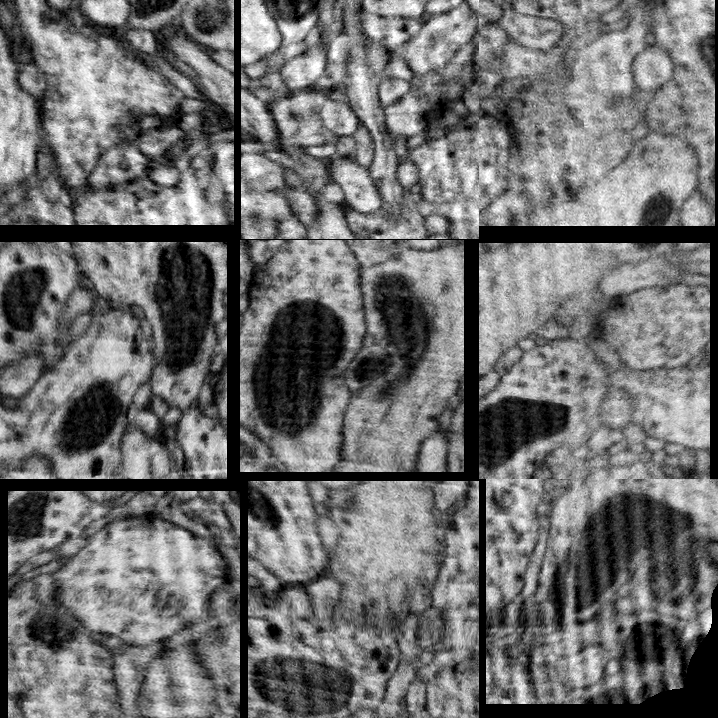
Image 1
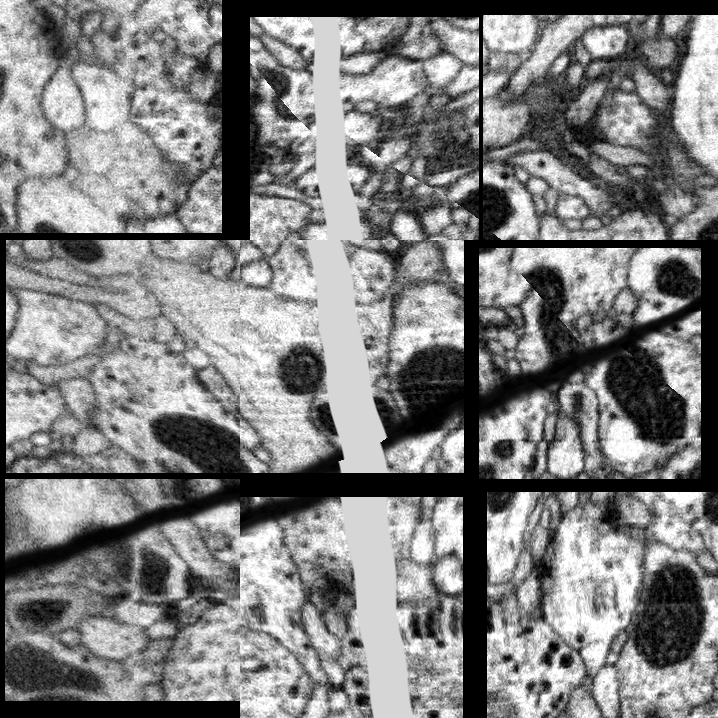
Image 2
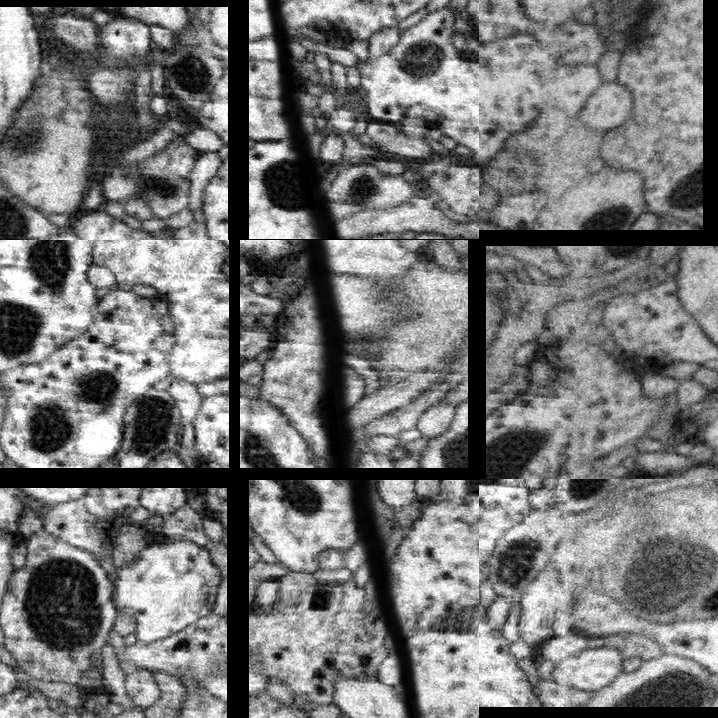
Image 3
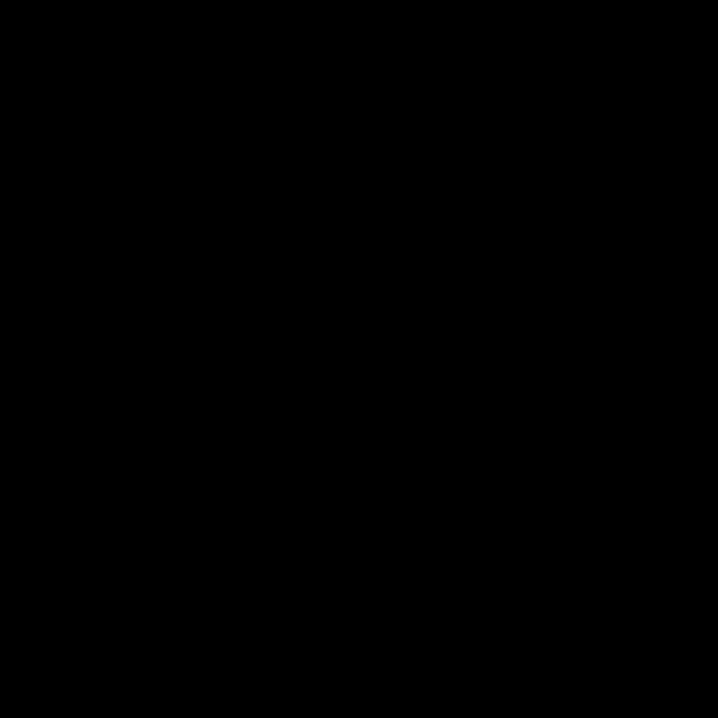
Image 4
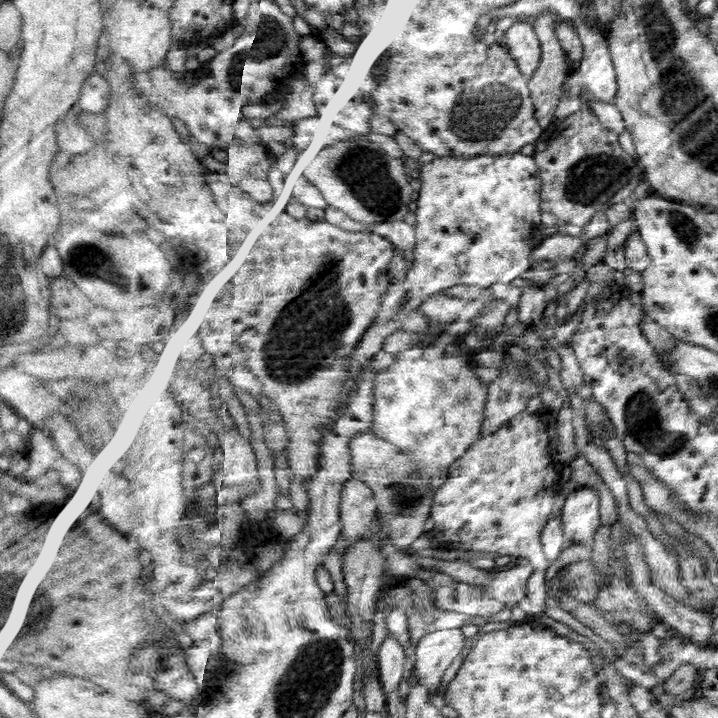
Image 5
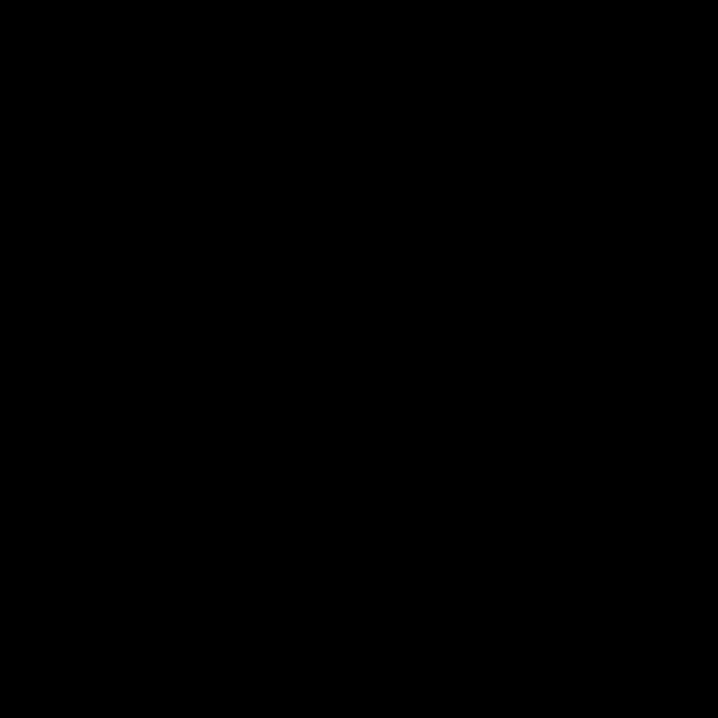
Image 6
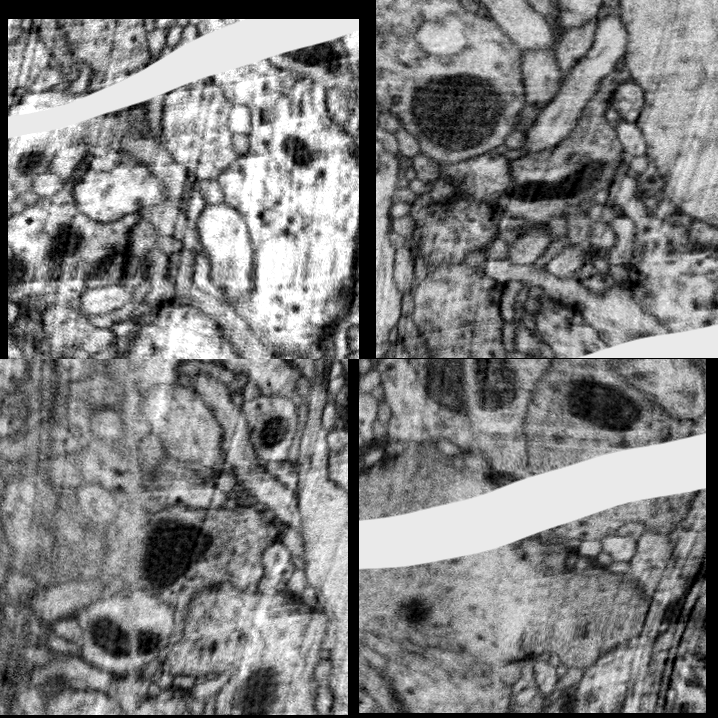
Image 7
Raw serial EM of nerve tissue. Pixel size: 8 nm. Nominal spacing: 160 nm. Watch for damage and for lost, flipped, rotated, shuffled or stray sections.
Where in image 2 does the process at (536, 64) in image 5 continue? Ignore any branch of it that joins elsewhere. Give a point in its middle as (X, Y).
(507, 22)

